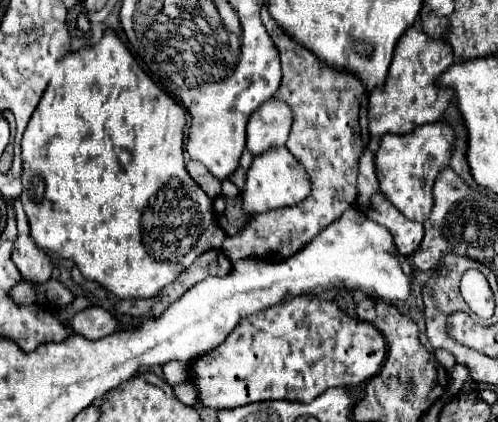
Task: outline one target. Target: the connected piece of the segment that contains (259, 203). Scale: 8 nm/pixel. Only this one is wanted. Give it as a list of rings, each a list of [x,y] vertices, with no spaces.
[[[283,146],[277,150],[267,150],[265,154],[255,156],[249,172],[247,172],[247,186],[243,192],[243,210],[249,214],[261,214],[281,206],[293,206],[307,198],[311,190],[309,174],[305,172],[303,164]]]

